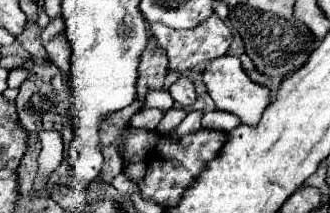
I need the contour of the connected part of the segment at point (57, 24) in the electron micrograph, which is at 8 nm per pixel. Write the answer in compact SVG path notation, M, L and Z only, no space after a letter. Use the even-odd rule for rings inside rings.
M62 17L52 20L41 35L43 47L48 44L48 41L50 41L54 35L64 31L64 28L65 25Z

